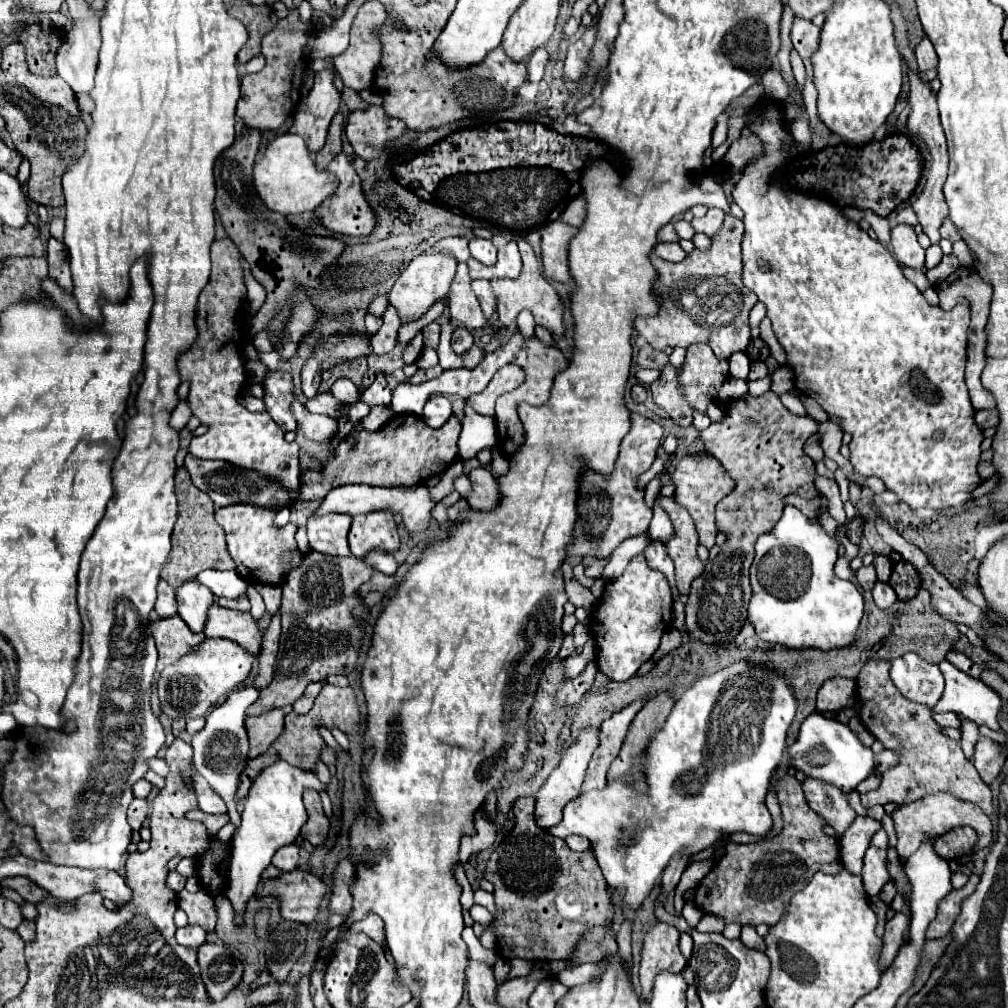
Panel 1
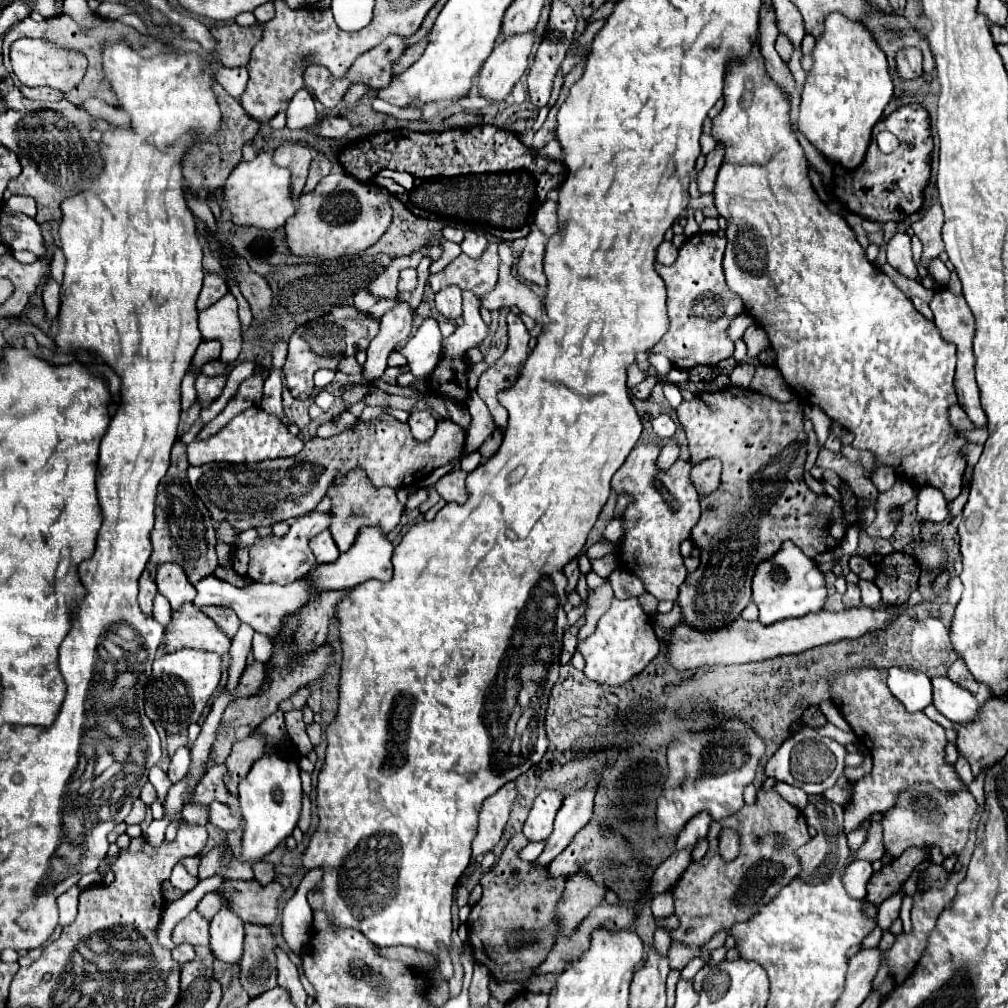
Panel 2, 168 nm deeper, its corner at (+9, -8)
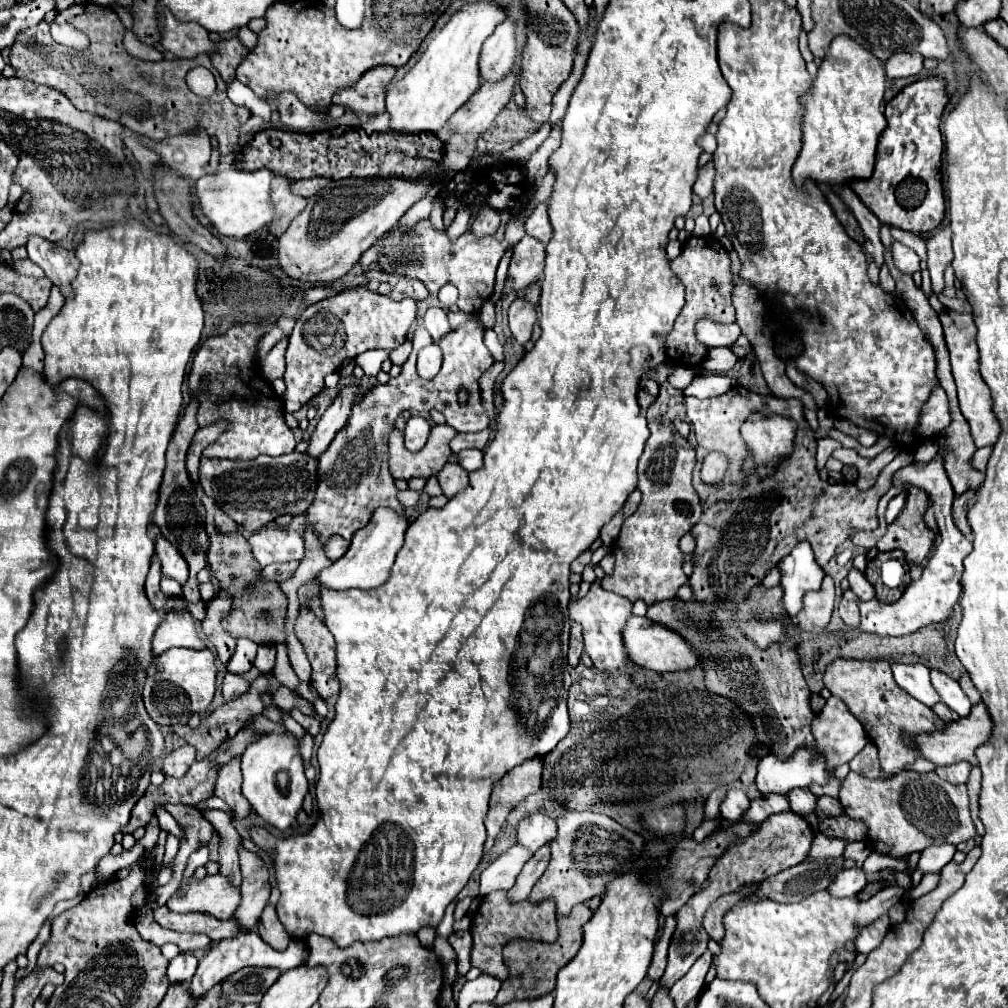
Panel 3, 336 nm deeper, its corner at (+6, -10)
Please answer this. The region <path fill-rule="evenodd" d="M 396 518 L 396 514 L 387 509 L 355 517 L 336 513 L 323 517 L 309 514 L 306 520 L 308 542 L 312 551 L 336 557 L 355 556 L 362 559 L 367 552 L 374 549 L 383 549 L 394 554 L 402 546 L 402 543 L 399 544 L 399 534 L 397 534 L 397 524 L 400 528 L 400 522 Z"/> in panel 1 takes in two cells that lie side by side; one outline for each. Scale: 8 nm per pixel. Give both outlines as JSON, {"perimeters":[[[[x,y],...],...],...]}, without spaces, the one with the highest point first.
{"perimeters":[[[[387,509],[352,517],[348,531],[352,556],[362,559],[374,549],[397,553],[402,543],[399,544],[397,524],[400,528],[400,522],[396,518],[396,514]]],[[[328,514],[323,517],[308,515],[306,532],[312,551],[336,557],[352,556],[348,546],[348,531],[352,516]]]]}

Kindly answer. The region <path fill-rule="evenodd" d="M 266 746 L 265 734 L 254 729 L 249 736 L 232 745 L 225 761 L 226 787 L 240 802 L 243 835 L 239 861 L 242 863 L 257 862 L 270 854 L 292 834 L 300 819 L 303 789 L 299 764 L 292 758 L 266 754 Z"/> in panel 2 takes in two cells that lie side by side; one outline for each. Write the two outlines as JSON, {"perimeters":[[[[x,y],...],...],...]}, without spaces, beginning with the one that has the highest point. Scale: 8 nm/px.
{"perimeters":[[[[254,729],[249,736],[232,745],[230,755],[225,761],[225,784],[232,797],[238,796],[238,783],[247,776],[254,762],[264,755],[266,746],[265,734],[259,729]]],[[[277,754],[263,756],[254,762],[247,776],[238,783],[238,800],[242,823],[242,845],[239,861],[253,863],[270,854],[292,834],[301,814],[303,789],[299,764]]]]}

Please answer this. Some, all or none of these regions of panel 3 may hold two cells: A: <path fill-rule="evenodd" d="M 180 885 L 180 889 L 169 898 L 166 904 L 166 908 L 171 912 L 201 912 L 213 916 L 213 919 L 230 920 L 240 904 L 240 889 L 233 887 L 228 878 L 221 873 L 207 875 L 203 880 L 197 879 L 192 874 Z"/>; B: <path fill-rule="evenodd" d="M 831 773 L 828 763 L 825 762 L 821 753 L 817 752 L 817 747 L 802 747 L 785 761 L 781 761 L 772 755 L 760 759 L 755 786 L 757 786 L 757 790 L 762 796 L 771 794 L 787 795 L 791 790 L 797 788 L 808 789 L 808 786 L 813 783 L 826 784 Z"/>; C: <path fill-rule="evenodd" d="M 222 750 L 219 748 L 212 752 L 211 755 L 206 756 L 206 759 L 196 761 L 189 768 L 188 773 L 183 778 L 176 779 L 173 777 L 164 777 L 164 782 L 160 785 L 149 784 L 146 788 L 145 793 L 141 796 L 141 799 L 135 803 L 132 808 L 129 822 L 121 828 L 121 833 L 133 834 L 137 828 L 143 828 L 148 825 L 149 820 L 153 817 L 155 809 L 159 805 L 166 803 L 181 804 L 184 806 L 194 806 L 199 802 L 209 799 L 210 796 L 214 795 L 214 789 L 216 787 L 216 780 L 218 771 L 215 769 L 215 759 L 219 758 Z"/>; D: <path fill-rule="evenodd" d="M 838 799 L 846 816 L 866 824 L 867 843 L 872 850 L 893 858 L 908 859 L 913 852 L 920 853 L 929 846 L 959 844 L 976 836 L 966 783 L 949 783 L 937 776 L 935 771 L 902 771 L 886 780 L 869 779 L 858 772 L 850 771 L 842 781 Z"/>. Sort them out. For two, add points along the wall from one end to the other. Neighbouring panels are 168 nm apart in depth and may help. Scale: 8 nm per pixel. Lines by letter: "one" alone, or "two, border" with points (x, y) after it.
A: one
B: one
C: one
D: one

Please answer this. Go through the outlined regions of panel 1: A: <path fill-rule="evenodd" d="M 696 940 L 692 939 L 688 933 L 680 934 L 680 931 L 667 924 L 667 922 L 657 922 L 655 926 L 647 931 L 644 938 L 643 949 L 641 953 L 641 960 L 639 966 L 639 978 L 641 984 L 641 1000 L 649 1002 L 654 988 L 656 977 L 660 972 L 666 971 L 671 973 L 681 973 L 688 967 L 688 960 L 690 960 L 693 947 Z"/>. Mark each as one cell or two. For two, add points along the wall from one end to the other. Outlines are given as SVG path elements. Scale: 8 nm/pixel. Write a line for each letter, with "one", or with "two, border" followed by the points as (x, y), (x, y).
A: two, border (680, 934), (678, 946), (687, 960)

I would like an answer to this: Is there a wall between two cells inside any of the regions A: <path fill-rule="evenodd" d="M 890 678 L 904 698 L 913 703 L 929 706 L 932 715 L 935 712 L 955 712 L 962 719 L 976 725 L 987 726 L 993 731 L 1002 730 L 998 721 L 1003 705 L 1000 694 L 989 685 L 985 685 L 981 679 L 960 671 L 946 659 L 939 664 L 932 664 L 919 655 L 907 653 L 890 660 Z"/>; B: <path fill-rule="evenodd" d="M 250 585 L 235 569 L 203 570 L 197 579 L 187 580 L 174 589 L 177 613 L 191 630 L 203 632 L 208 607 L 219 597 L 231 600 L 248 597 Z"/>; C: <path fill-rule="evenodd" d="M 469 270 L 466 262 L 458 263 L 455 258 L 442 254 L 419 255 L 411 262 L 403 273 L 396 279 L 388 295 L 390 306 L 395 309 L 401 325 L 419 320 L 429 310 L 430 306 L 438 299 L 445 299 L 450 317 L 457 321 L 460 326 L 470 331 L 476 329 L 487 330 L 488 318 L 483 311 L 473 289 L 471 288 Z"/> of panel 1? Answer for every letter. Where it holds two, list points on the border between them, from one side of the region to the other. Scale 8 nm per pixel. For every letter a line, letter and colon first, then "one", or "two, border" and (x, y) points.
A: two, border (938, 664), (943, 676), (943, 691), (931, 709)
B: two, border (195, 579), (205, 585), (216, 598)
C: two, border (458, 263), (451, 281), (445, 299)

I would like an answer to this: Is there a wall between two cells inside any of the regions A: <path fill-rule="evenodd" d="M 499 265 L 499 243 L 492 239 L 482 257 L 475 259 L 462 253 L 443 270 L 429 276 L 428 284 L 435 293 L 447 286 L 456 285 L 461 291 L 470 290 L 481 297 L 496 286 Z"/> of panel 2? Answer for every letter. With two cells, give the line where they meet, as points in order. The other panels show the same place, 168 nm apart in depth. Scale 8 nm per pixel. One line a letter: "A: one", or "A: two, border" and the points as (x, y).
A: one

